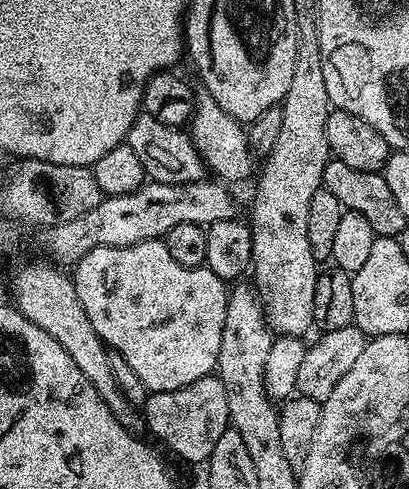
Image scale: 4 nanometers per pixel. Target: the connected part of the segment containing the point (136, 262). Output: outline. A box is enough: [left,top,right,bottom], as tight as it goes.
[71,239,230,393]

